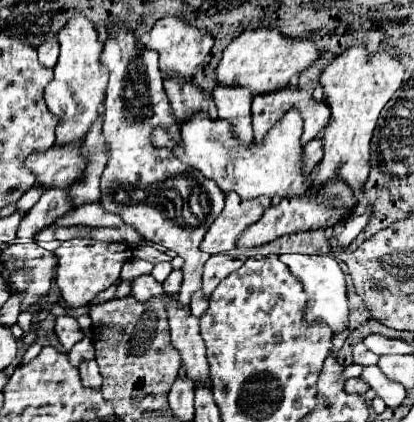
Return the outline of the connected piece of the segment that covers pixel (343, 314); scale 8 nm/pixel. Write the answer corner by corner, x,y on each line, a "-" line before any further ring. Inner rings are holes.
285,253
279,257
291,273
299,279
303,285
303,291
307,293
307,309
303,323
313,325
313,323
325,323
333,331
333,335
341,333
347,329
347,317
349,317
349,307
347,307
347,289
345,289
345,277
339,267
339,263
329,257
329,255
301,255
301,253

